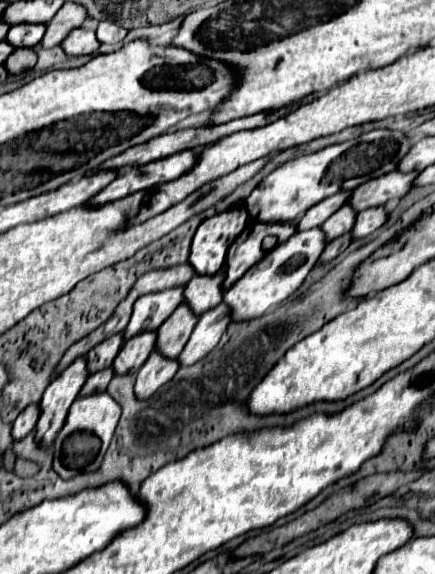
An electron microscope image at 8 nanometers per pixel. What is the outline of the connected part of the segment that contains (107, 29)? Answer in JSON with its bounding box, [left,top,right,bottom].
[97,22,127,44]

